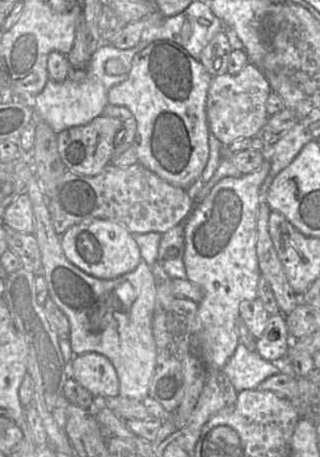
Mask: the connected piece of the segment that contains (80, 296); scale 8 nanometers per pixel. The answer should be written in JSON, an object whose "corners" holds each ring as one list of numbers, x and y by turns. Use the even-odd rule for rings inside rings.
{"corners":[[32,178,26,192,34,211,33,234,41,252,41,276,46,281,50,299,68,318,68,341,72,352,104,355,116,369,119,396,136,401,148,399,157,357,152,333,156,292,150,266,141,261,135,270,114,279,100,279,85,273,64,254,46,204,44,187,38,178]]}

